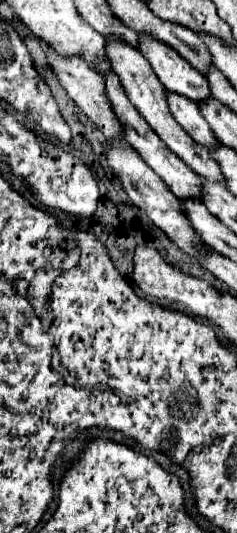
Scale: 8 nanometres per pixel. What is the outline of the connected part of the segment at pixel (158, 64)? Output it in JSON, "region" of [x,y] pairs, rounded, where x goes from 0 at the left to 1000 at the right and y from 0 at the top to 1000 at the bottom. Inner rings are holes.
{"region":[[[591,64],[591,98],[641,120],[667,150],[700,161],[709,173],[785,180],[827,195],[861,191],[886,180],[878,150],[827,135],[768,105],[743,105],[743,98],[700,83]]]}

